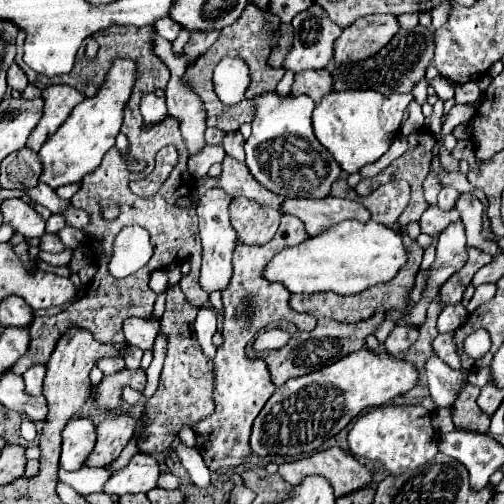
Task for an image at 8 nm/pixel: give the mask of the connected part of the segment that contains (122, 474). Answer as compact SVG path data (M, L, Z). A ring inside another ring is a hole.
M136 454L126 468L112 474L104 486L106 494L136 494L148 492L158 486L162 474L162 464L150 454Z

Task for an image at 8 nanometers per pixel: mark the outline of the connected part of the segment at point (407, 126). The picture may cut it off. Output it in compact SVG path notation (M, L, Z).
M412 101L407 109L409 111L409 117L400 128L400 133L405 137L408 137L416 130L420 130L424 126L425 121L421 106L416 101Z

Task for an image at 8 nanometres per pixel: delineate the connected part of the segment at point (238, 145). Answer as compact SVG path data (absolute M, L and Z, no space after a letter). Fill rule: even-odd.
M239 131L227 133L224 136L222 146L224 146L228 156L245 162L244 138Z

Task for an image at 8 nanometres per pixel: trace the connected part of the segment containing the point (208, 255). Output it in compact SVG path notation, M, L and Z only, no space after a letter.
M210 188L196 208L198 222L200 222L200 240L202 240L202 270L200 270L200 286L210 294L212 290L222 290L228 286L232 276L232 250L236 244L236 232L230 224L228 206L232 198L222 192L222 188Z

